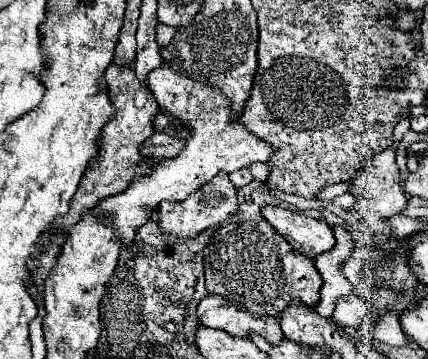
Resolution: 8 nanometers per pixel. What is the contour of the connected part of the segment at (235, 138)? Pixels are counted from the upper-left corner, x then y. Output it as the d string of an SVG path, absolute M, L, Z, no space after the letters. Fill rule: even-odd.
M163 62L163 66L155 68L149 74L147 84L155 100L159 102L159 108L169 114L171 128L179 130L179 126L173 124L175 120L179 120L179 124L183 124L191 136L185 140L183 150L175 158L143 158L143 164L151 166L151 172L145 176L137 176L123 194L109 196L97 204L97 210L101 210L97 216L103 224L117 230L123 248L131 246L131 242L135 240L135 230L149 220L149 210L155 210L163 200L181 202L191 192L209 182L215 174L231 174L253 162L267 162L273 152L267 142L261 142L251 132L247 132L239 124L239 118L231 120L229 100L223 92L211 86L203 86L201 82L183 78L181 74L171 70L167 62Z

